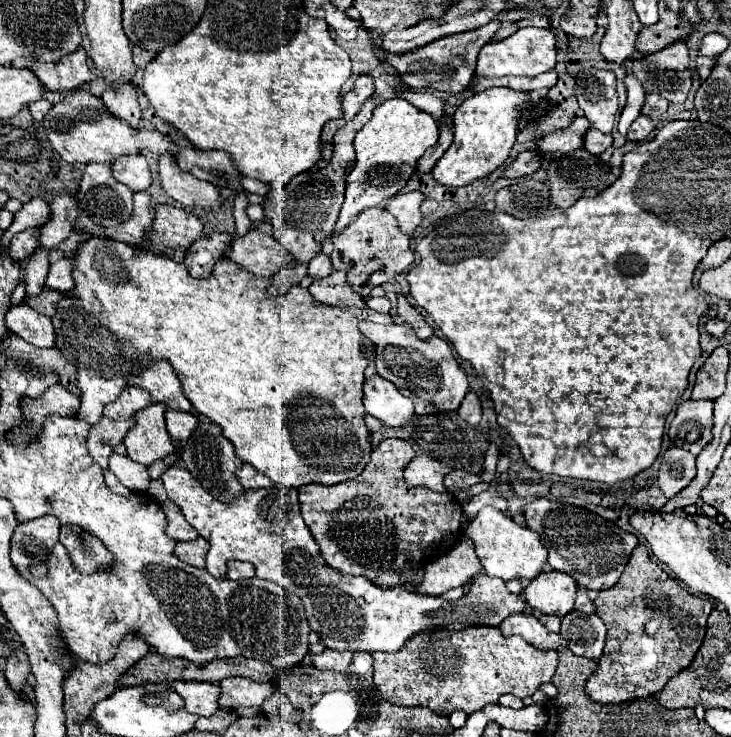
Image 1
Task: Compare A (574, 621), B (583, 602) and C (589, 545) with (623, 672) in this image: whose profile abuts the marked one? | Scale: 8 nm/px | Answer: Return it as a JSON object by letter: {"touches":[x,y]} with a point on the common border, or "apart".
{"A":{"touches":[606,634]},"B":{"touches":[595,606]},"C":{"touches":[621,573]}}

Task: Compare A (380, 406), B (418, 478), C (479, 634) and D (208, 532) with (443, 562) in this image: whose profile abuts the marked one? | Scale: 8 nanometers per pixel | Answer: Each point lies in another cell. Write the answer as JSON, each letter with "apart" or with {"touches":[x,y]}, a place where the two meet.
{"A":"apart","B":"apart","C":"apart","D":{"touches":[426,594]}}

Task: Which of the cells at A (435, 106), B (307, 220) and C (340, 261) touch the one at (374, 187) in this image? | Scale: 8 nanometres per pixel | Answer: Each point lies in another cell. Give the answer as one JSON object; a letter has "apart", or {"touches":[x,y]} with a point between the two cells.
{"A":{"touches":[419,108]},"B":{"touches":[353,167]},"C":{"touches":[357,215]}}

